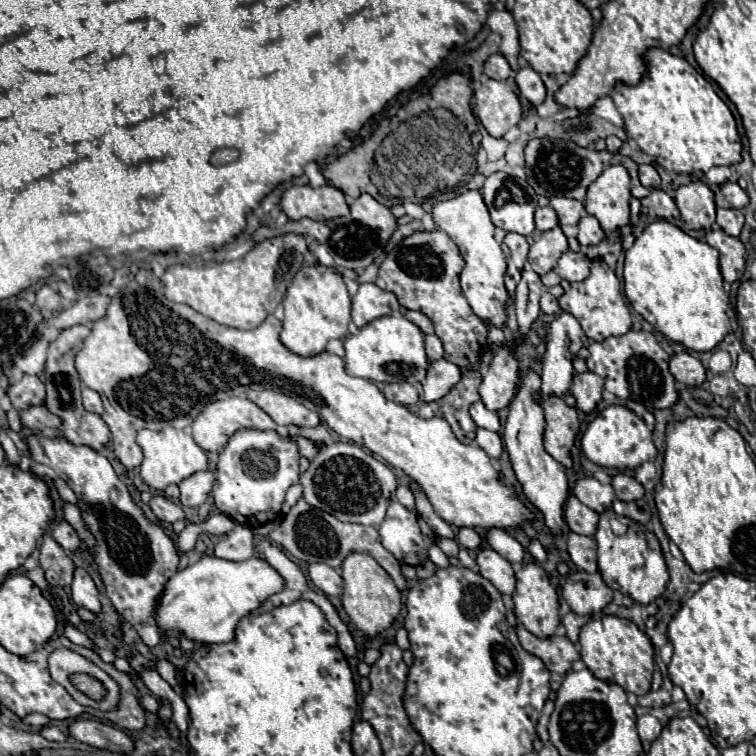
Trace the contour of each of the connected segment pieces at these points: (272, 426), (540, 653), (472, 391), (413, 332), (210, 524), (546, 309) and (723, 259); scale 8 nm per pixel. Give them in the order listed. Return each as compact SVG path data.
M228 398L228 400L216 400L212 404L206 404L202 408L202 412L196 416L196 420L192 422L192 436L196 440L196 444L206 450L206 452L220 452L224 448L224 444L228 442L228 438L242 428L256 428L256 430L276 430L282 436L296 436L298 428L294 424L290 426L278 426L262 408L258 408L254 402L250 402L248 398Z
M518 624L518 638L520 638L520 644L526 652L538 656L546 668L552 672L552 674L566 674L570 672L572 664L576 660L580 660L580 652L578 648L564 636L550 636L550 638L536 638L534 634L530 634L524 626Z
M464 370L462 380L444 398L440 398L438 402L426 402L420 406L420 416L426 420L434 416L444 418L452 426L460 442L472 444L476 426L468 414L468 408L472 402L480 400L480 394L478 394L480 382L482 382L482 376L478 370Z
M402 314L380 316L360 328L356 334L346 336L344 340L344 368L350 376L368 378L374 382L408 382L420 384L426 376L428 358L424 352L424 334L422 330L406 320Z
M216 512L202 524L202 530L208 532L208 534L224 535L230 532L235 526L236 523L232 518L221 512Z
M544 292L542 296L540 296L540 310L544 312L544 314L560 314L562 310L560 310L560 306L558 306L558 300L552 296L552 294L548 294L548 292Z
M716 228L706 236L708 244L720 252L720 272L726 282L736 282L744 274L746 248L740 238L728 236L724 230Z

